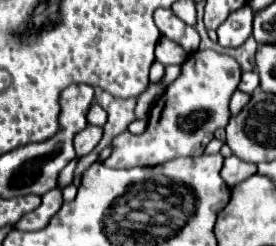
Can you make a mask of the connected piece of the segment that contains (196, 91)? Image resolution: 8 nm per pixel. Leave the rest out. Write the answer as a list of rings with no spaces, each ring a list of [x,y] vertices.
[[[198,50],[190,54],[182,66],[182,74],[172,84],[168,84],[164,94],[156,102],[156,108],[152,108],[146,132],[140,136],[134,136],[130,132],[120,134],[112,144],[114,152],[106,160],[106,166],[156,166],[178,156],[202,154],[206,144],[214,138],[214,132],[218,128],[224,128],[230,120],[228,104],[230,96],[240,84],[240,76],[242,68],[232,56],[218,54],[214,50]]]

